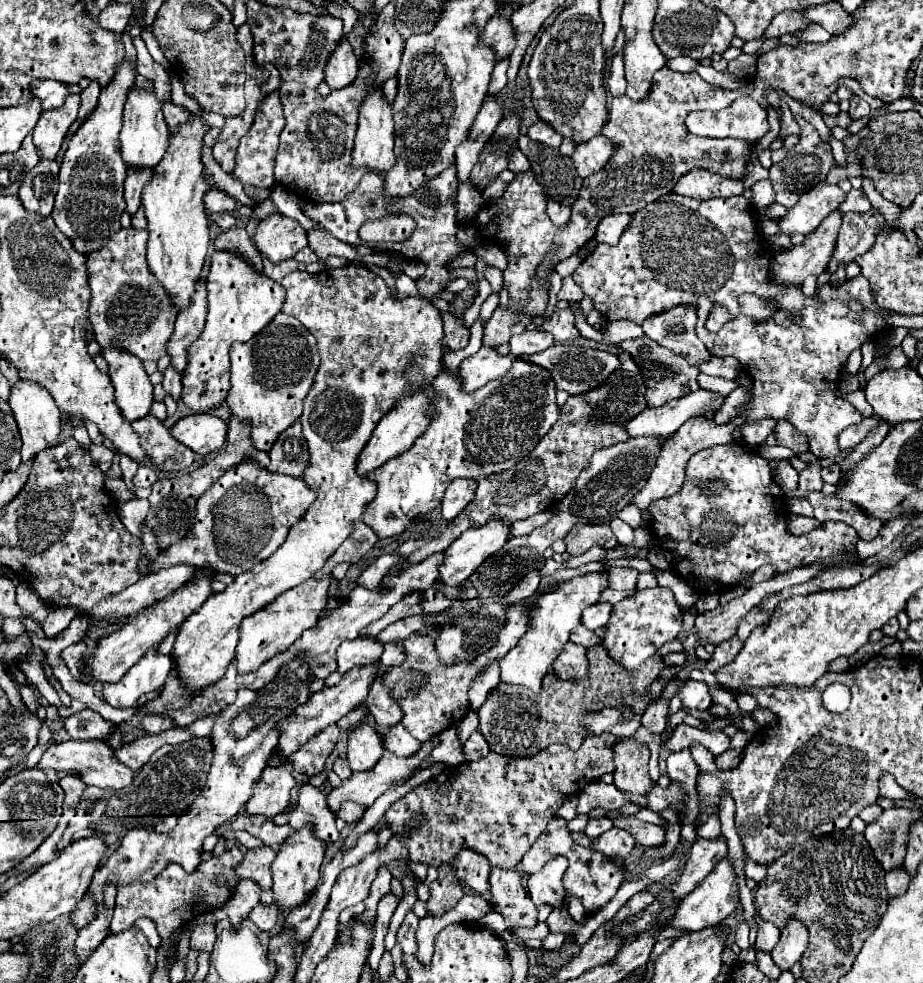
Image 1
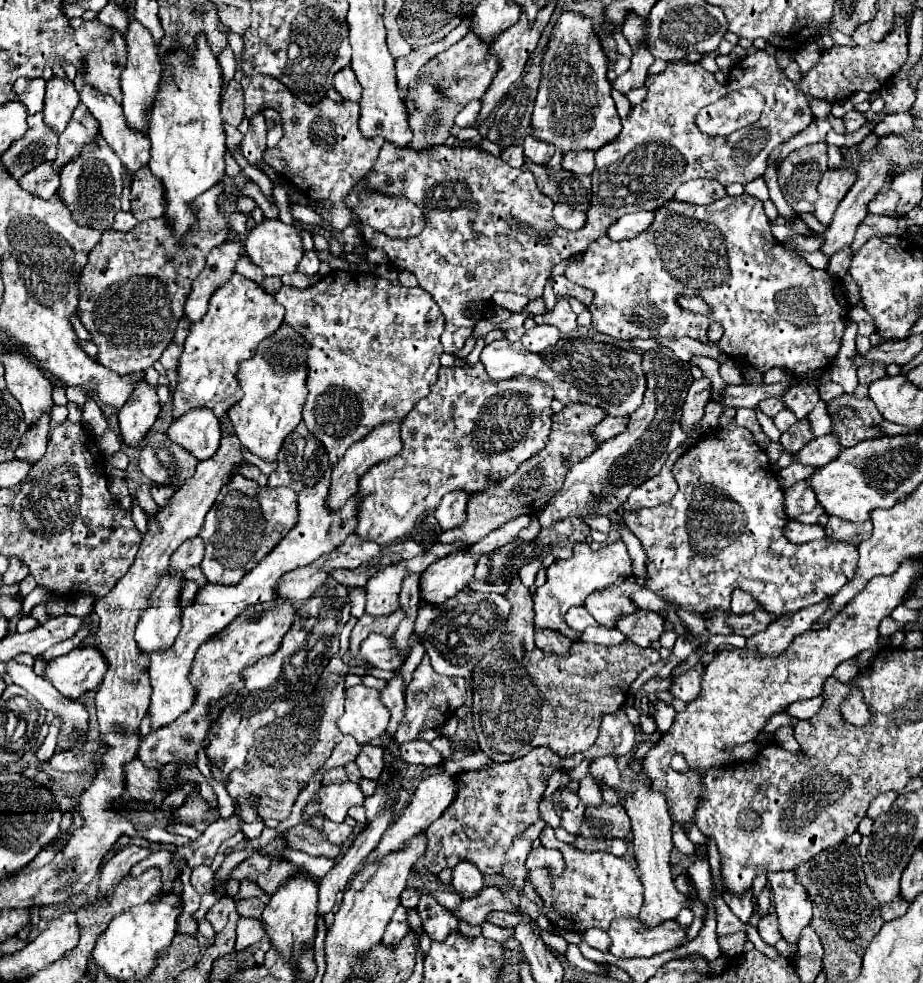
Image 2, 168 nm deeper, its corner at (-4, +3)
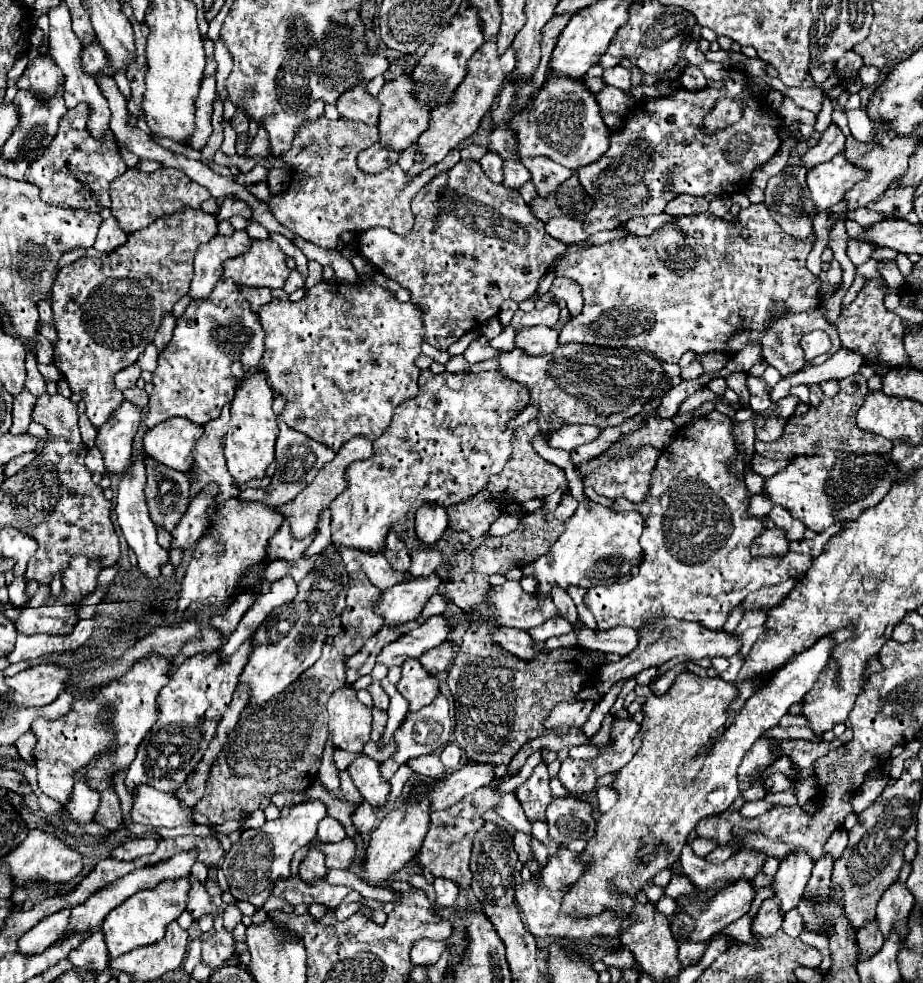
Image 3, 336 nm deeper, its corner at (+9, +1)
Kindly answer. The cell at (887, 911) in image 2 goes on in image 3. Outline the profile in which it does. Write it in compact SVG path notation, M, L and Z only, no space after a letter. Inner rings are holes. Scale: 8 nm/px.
M872 920L868 924L864 924L858 932L856 932L856 940L860 944L860 956L858 958L866 958L866 956L872 956L884 942L882 938L882 932L878 928L878 922Z

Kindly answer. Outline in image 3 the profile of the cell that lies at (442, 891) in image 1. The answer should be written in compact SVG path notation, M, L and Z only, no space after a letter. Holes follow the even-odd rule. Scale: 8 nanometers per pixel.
M416 940L410 958L416 966L428 966L438 962L440 954L446 950L446 942L444 940Z

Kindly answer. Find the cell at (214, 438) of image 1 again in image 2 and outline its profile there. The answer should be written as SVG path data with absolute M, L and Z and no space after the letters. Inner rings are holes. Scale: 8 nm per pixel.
M195 408L173 420L167 430L171 442L189 450L197 460L207 460L219 448L221 424L207 408Z

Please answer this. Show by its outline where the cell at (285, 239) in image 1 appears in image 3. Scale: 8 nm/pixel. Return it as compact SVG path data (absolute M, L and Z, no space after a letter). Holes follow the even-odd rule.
M268 238L252 240L248 252L226 260L222 278L232 278L236 284L246 286L282 288L288 274L290 268L286 266L286 254Z

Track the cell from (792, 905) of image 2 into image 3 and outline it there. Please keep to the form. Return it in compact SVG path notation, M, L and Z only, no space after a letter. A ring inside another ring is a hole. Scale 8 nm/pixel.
M792 852L790 856L786 856L786 860L780 862L778 872L770 884L774 896L780 900L780 914L786 914L788 910L798 906L812 866L814 860L810 860L810 856L806 856L804 852Z

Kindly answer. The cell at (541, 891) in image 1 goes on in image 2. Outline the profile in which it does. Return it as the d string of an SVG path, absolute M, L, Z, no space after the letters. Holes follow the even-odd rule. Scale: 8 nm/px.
M537 848L537 850L531 850L529 856L527 856L527 868L533 870L533 868L551 868L555 872L561 872L565 866L563 862L563 856L559 850L549 850L549 848Z

